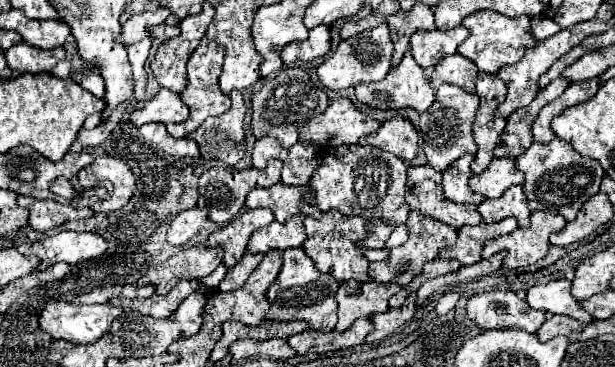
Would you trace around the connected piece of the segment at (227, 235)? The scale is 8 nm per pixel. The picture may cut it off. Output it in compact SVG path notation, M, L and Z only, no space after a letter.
M267 209L245 211L241 217L233 219L229 225L211 233L207 239L208 247L223 247L223 265L233 267L237 259L245 255L247 241L253 231L267 227L273 221L273 213Z

